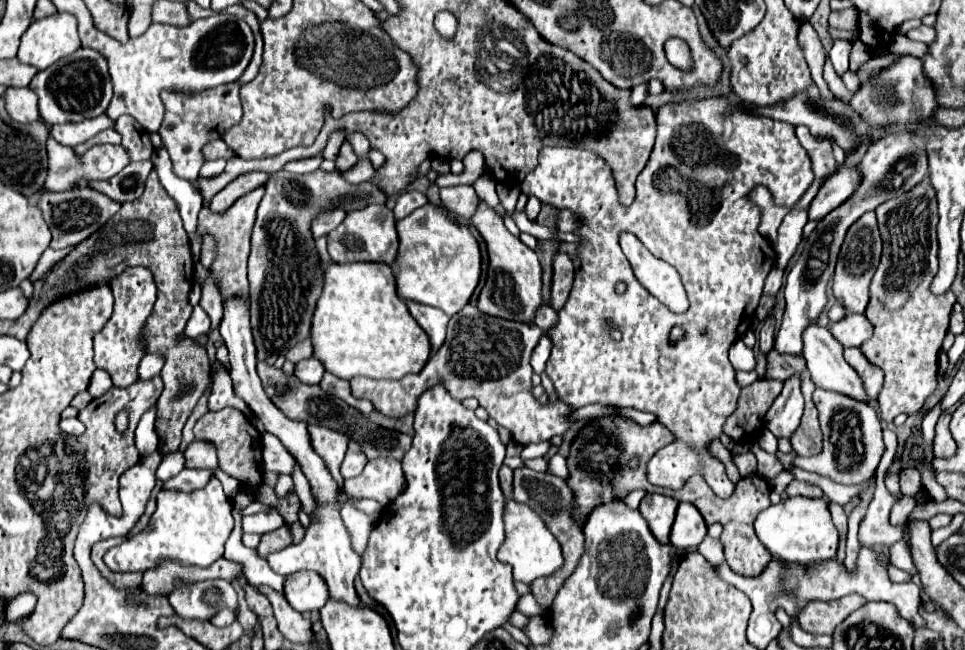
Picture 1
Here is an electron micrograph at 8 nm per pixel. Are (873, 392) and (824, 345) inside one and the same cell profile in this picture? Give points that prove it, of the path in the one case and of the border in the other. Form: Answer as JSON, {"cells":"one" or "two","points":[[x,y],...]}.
{"cells":"two","points":[[844,348],[844,358],[854,368],[854,371],[857,372],[857,374],[861,377],[863,388],[865,389],[866,395],[868,396],[868,402]]}

